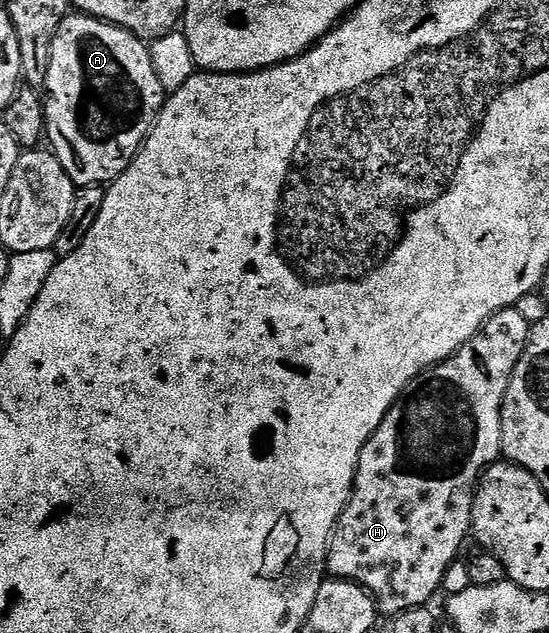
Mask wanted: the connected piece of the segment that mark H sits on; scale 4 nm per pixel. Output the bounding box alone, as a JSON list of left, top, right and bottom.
[327,308,530,616]

